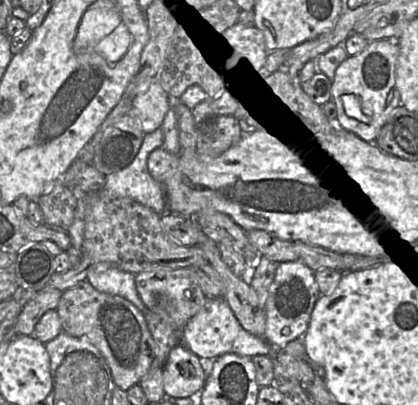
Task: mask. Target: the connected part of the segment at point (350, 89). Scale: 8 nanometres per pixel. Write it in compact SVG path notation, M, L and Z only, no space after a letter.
M399 39L369 41L360 53L348 56L336 69L332 81L332 98L337 107L337 121L341 128L356 134L367 142L375 142L382 127L401 105L396 88L396 65Z

